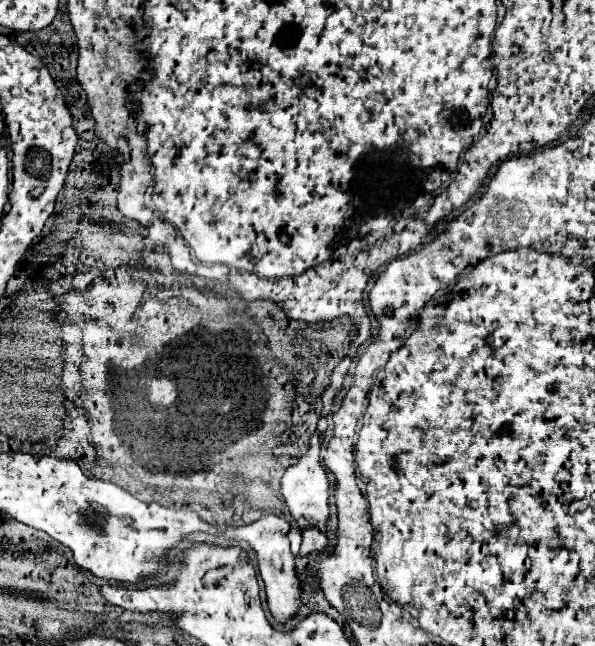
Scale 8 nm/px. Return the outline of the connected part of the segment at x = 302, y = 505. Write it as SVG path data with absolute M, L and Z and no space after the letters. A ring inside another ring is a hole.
M309 448L309 452L305 456L297 458L295 464L291 464L285 470L285 474L281 478L281 494L285 498L285 505L293 520L325 522L329 518L329 480L325 468L321 466L319 452L315 452L315 456L311 456L311 448Z

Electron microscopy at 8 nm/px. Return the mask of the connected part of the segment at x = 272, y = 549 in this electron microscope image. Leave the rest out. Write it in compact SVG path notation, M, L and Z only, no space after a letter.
M267 514L253 524L229 528L231 534L237 534L237 540L249 542L249 546L255 550L257 562L259 562L259 574L265 582L269 610L277 618L277 622L281 622L281 624L285 624L301 606L299 580L297 580L297 572L295 572L295 558L289 550L289 530L291 530L289 522L281 516L275 516L275 514Z

